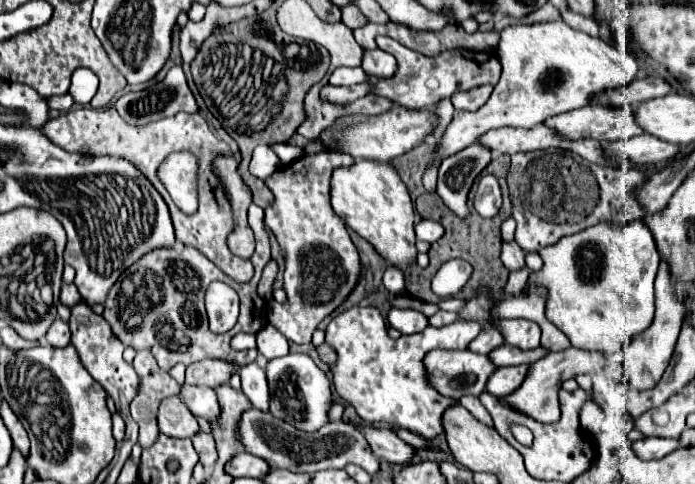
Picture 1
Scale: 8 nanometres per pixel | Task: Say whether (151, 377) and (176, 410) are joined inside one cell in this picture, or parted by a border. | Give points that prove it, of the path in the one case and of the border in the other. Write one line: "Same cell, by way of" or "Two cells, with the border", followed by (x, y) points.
Two cells, with the border (160, 433), (158, 427), (158, 409), (161, 405), (161, 402), (165, 400), (165, 398), (180, 396)

